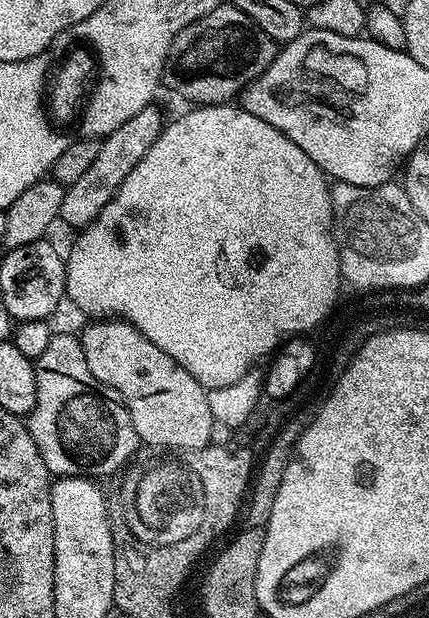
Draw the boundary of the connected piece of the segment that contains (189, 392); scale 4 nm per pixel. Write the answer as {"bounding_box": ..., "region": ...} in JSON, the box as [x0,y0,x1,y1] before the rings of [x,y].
{"bounding_box":[78,318,213,454],"region":[[[123,318],[93,319],[85,326],[84,333],[79,333],[78,339],[82,346],[82,354],[86,356],[86,366],[90,366],[90,374],[94,374],[94,378],[98,378],[98,382],[102,382],[120,393],[120,399],[123,400],[126,410],[130,414],[130,422],[134,422],[136,439],[141,445],[149,444],[152,448],[181,448],[181,453],[187,454],[196,448],[205,448],[207,444],[210,444],[210,430],[213,418],[210,414],[210,402],[208,401],[207,391],[204,385],[198,383],[187,370],[182,366],[178,366],[178,362],[174,362],[174,358],[170,358],[170,354],[166,354],[166,350],[158,350],[158,346],[154,346],[154,342],[150,342],[150,338],[143,336],[134,325]]]}

